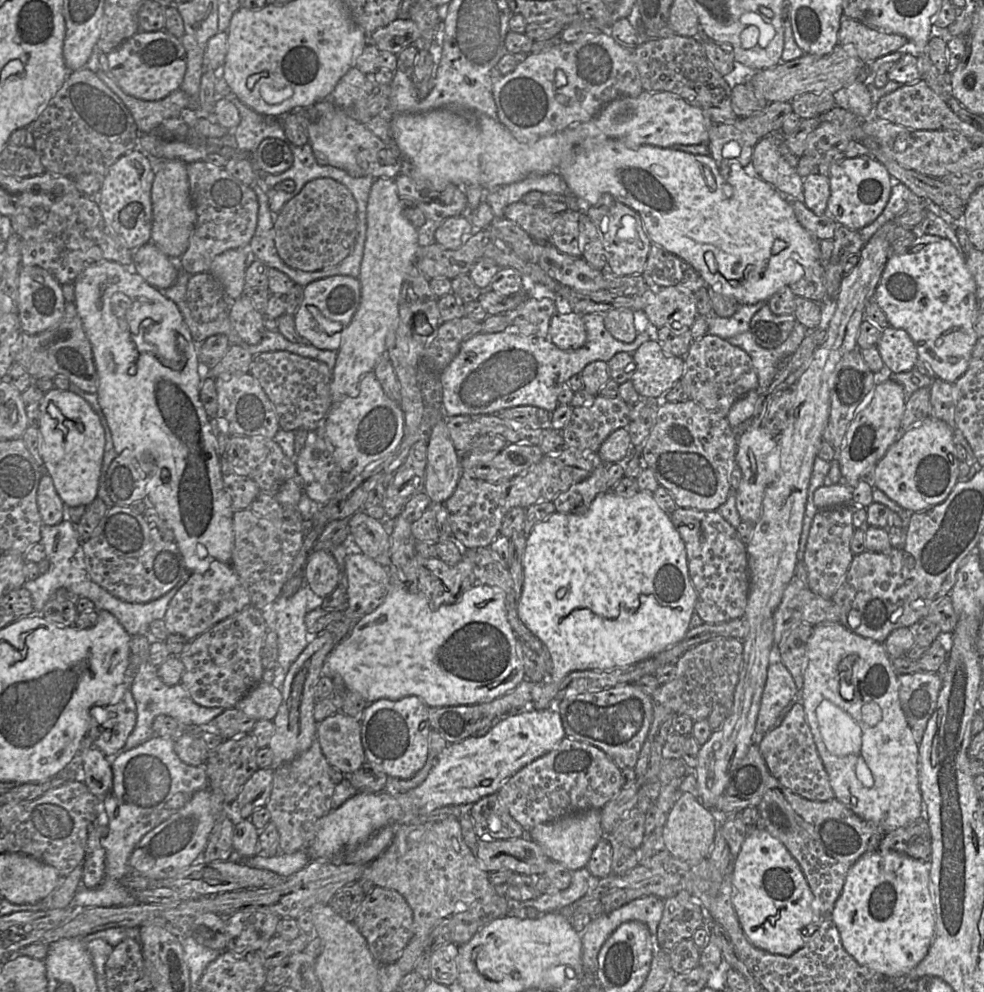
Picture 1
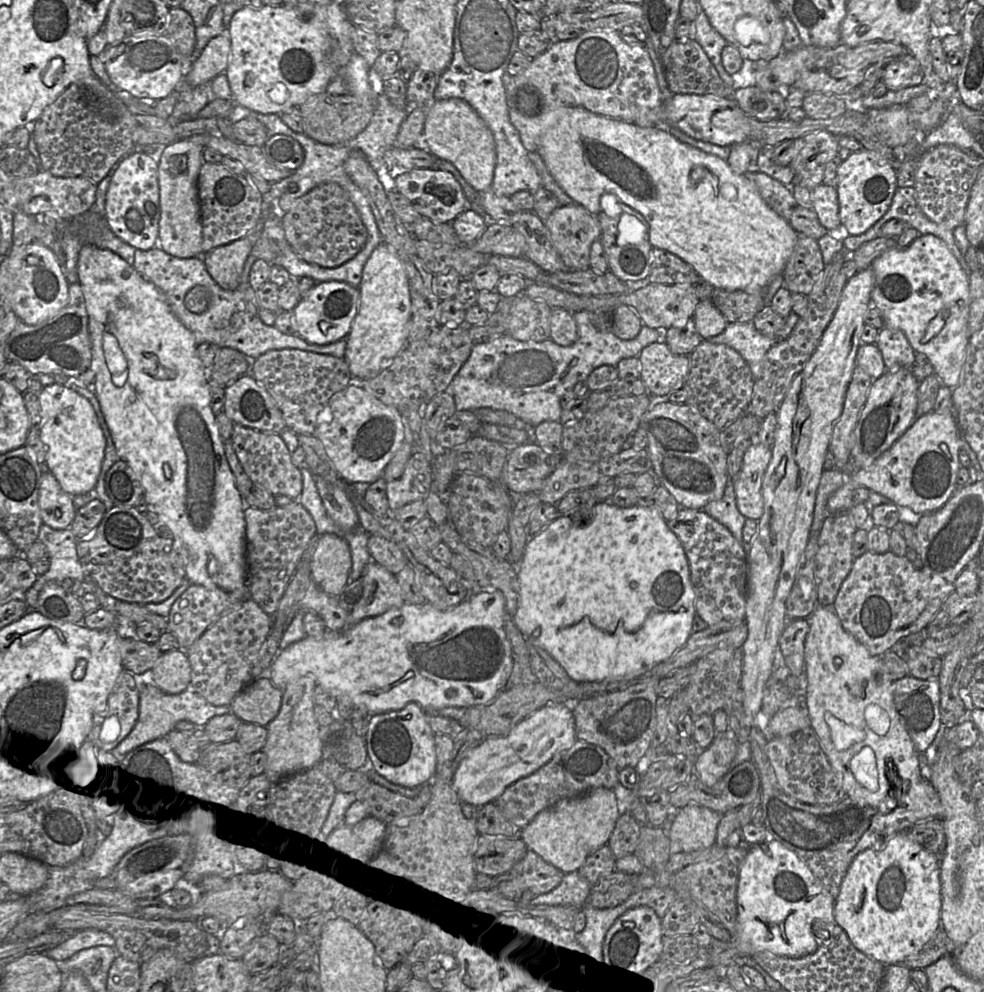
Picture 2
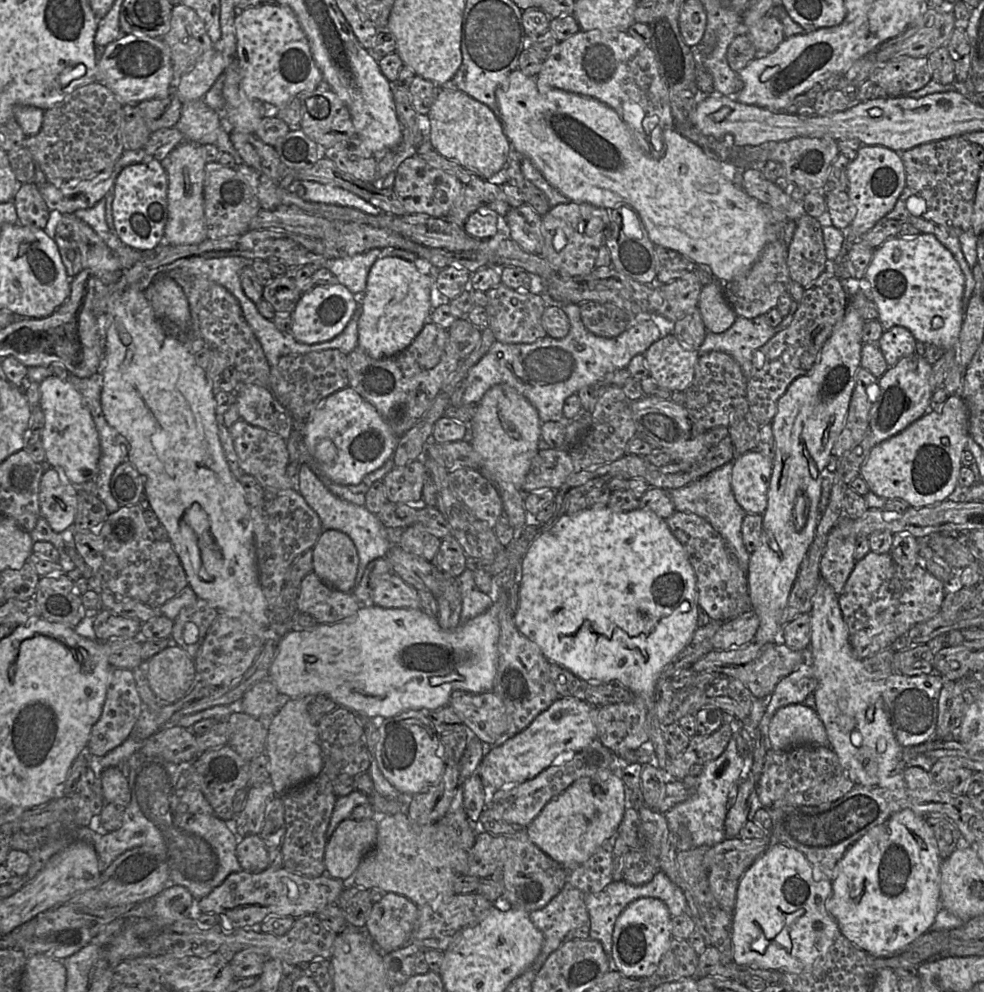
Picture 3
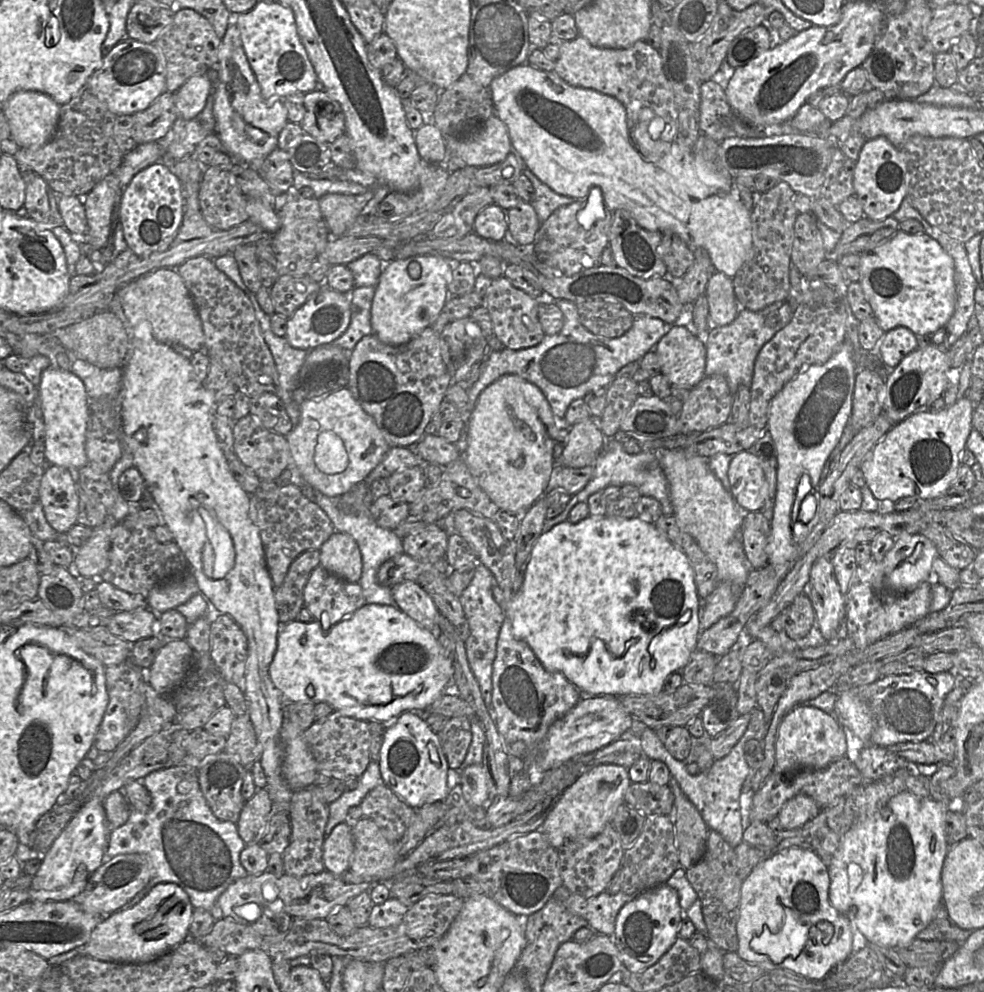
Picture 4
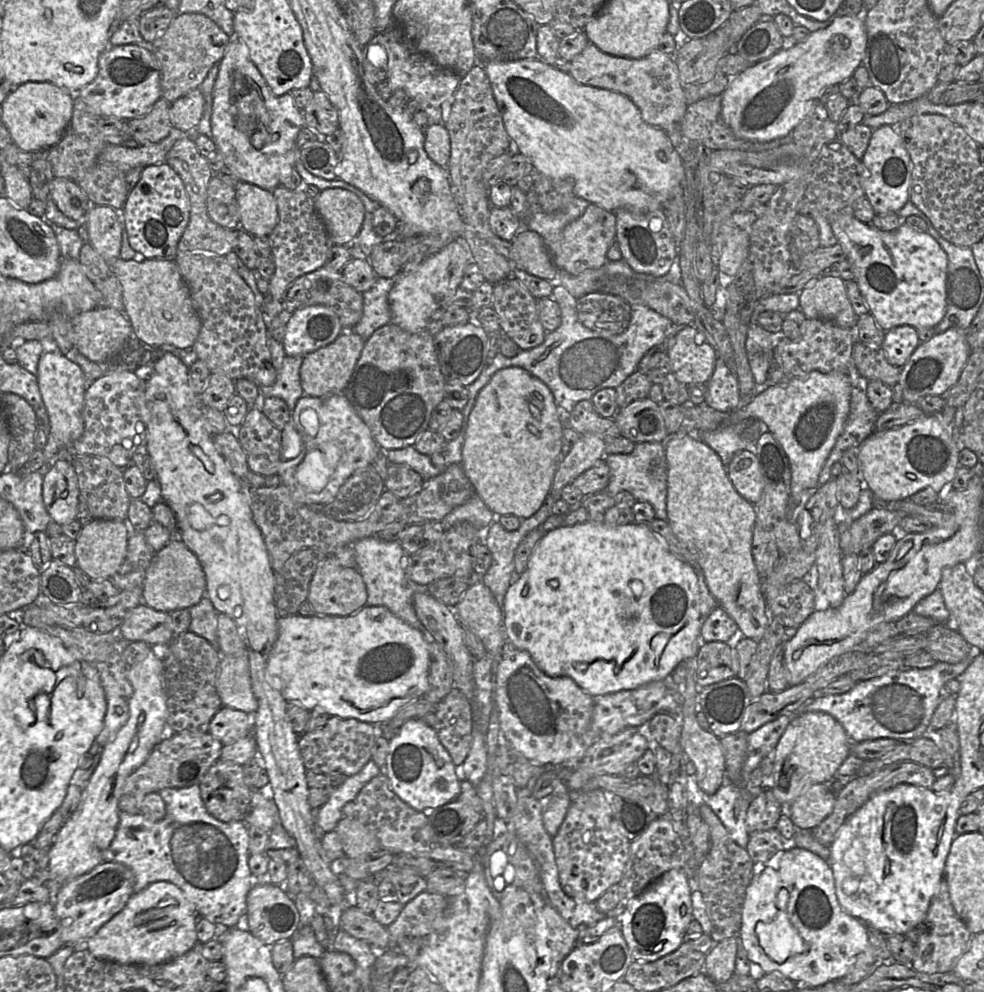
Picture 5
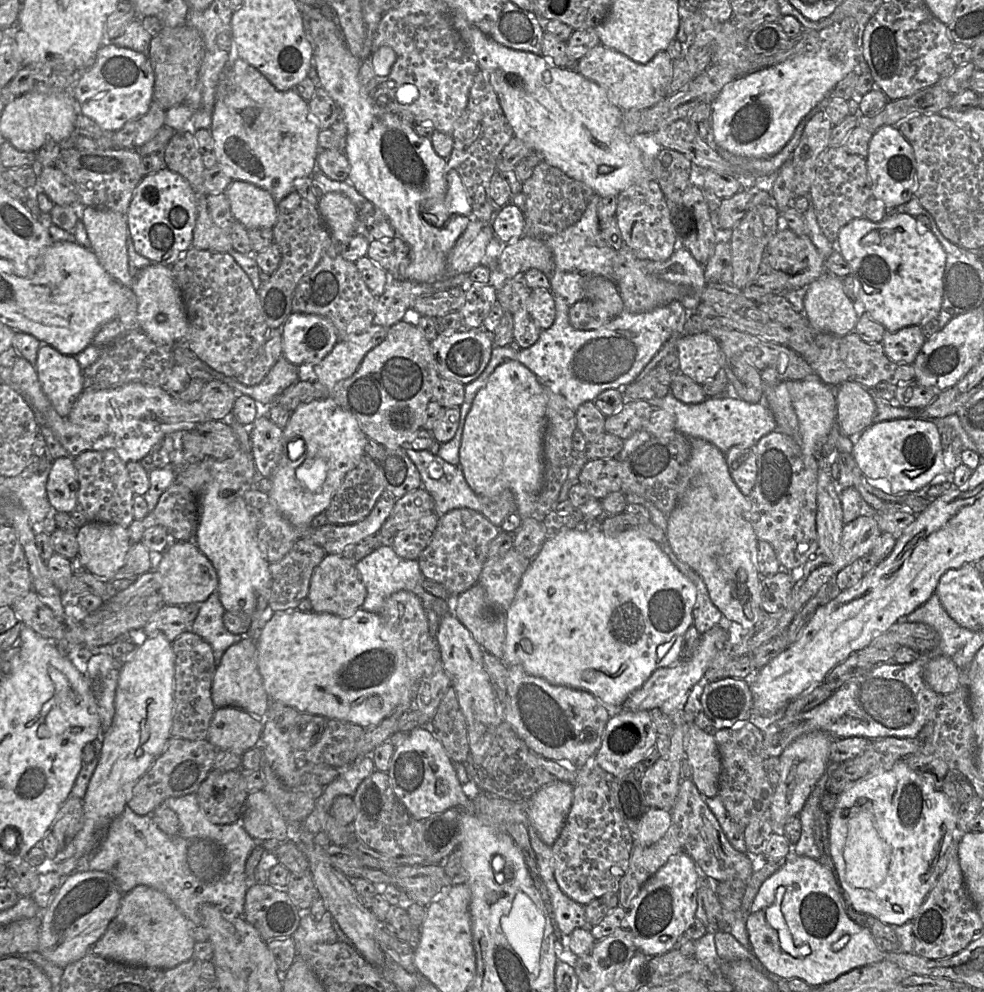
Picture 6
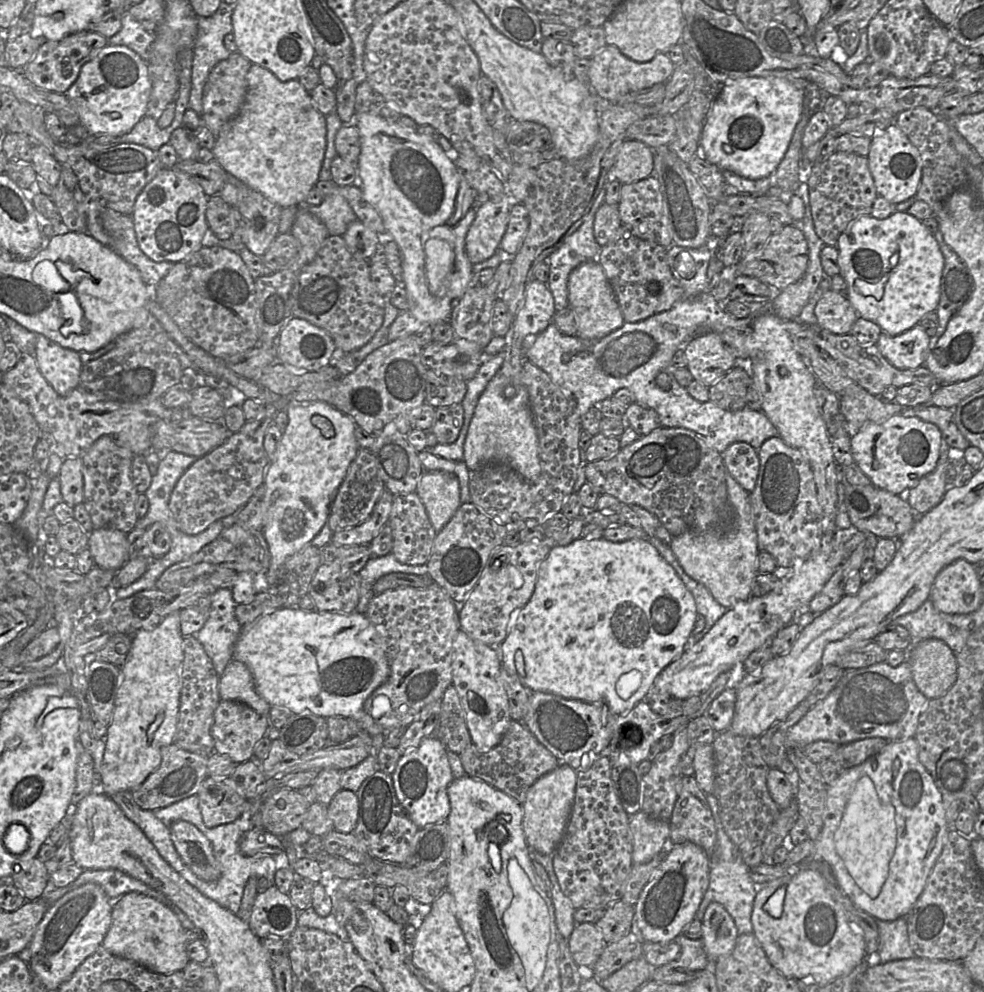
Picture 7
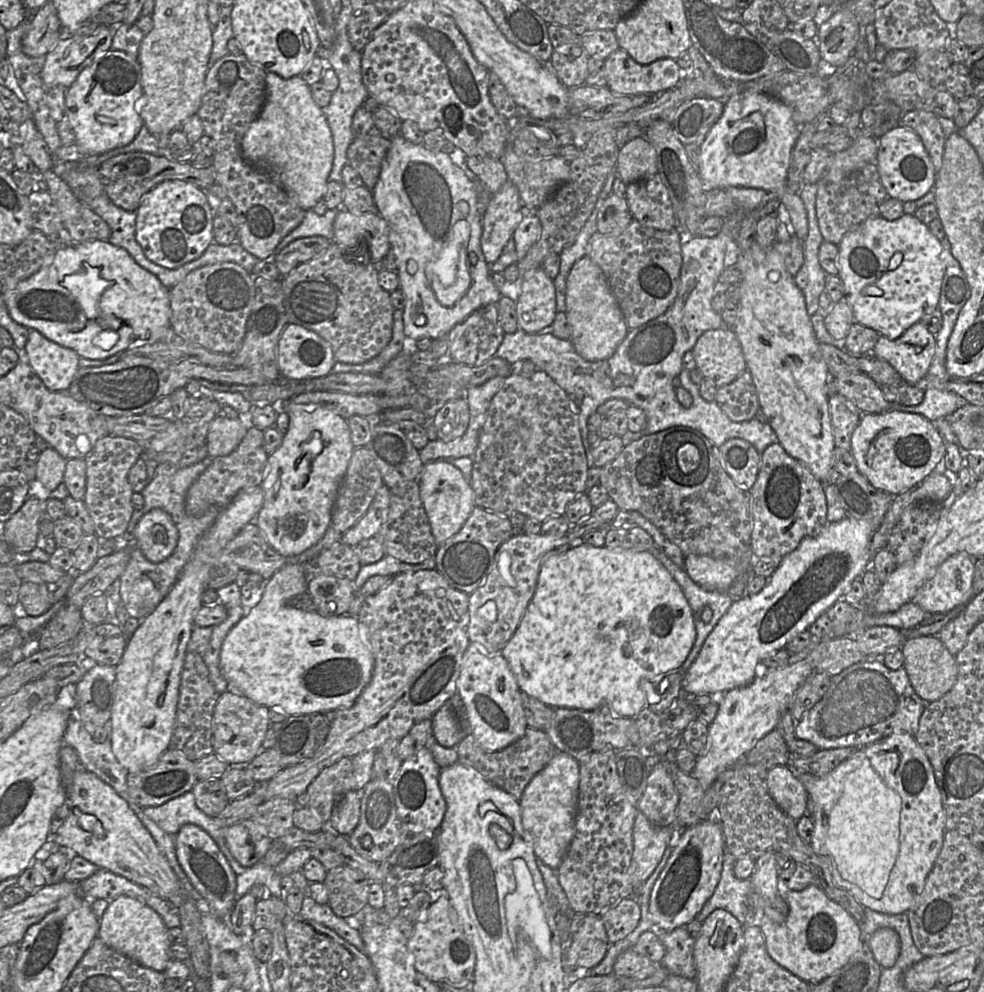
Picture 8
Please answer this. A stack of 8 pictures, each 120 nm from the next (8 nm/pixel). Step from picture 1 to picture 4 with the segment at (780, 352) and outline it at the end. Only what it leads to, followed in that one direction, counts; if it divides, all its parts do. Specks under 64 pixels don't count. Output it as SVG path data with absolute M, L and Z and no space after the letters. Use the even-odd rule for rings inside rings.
M775 302L759 311L740 309L735 319L725 326L713 326L707 330L703 338L706 347L705 376L719 374L725 377L732 395L740 385L750 388L752 383L754 363L763 345L786 325L779 322L776 326L767 326L766 317L778 311L782 302Z

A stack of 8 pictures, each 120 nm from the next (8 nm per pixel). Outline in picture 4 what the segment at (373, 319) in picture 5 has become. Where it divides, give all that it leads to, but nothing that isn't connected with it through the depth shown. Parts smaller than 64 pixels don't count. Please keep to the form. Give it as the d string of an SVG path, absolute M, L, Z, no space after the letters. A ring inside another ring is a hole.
M375 286L353 288L349 294L352 308L350 323L339 338L326 345L352 351L363 337L372 335L371 305L375 290Z

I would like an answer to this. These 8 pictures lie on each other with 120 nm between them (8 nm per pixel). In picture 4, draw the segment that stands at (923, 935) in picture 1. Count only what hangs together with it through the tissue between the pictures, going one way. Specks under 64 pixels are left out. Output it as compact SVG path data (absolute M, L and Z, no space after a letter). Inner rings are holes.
M903 791L892 797L887 804L878 809L872 816L869 816L864 822L852 827L841 840L828 867L830 876L829 900L836 910L852 922L853 928L857 928L868 943L889 948L899 948L916 939L916 935L933 922L935 913L942 903L941 871L949 848L945 837L945 817L948 811L963 812L966 807L962 797L961 800L952 800L950 802L952 803L937 801L931 797L920 798L909 791Z

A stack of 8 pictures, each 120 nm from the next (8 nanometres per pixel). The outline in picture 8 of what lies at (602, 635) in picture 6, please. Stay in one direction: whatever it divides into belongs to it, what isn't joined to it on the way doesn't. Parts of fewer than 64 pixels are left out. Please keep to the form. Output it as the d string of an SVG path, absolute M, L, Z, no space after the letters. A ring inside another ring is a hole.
M574 543L567 551L547 557L540 567L538 582L519 625L510 640L501 650L521 692L532 696L552 708L575 708L597 710L607 707L613 717L634 718L645 708L645 695L640 687L641 679L651 681L657 675L678 671L684 664L696 638L694 612L681 587L663 564L649 551L625 548L595 547Z

